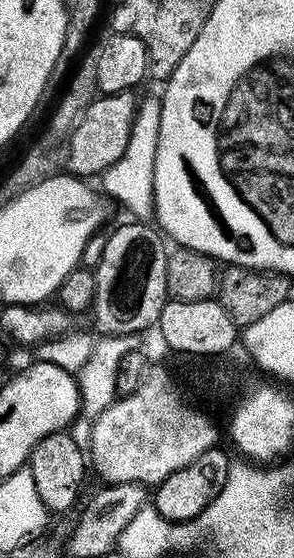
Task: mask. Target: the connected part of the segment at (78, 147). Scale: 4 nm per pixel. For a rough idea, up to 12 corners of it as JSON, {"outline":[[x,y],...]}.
{"outline":[[133,93],[102,94],[70,131],[64,166],[100,176],[128,146]]}

